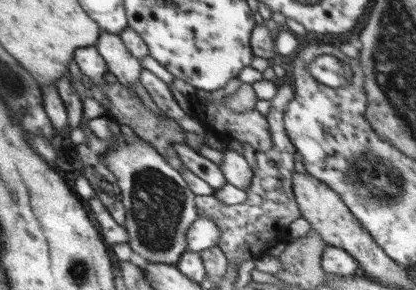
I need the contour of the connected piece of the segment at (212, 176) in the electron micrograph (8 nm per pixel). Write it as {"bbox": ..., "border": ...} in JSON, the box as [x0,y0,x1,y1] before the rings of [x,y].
{"bbox":[173,143,227,190],"border":[[[186,143],[174,144],[173,147],[175,147],[175,152],[183,165],[192,173],[198,175],[200,179],[204,179],[214,190],[222,188],[224,183],[227,183],[218,164],[208,160],[198,151],[194,151]]]}

